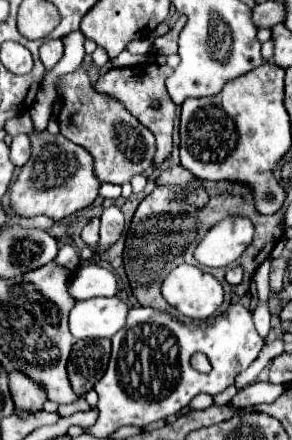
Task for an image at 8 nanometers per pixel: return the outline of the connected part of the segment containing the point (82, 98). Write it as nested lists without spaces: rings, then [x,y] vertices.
[[[78,68],[76,72],[58,78],[56,90],[62,98],[60,134],[72,140],[74,144],[84,146],[94,156],[96,174],[102,182],[130,182],[136,174],[146,172],[154,164],[154,134],[146,130],[146,126],[142,126],[130,112],[122,110],[120,102],[114,102],[112,98],[98,94],[90,86],[84,68]]]

